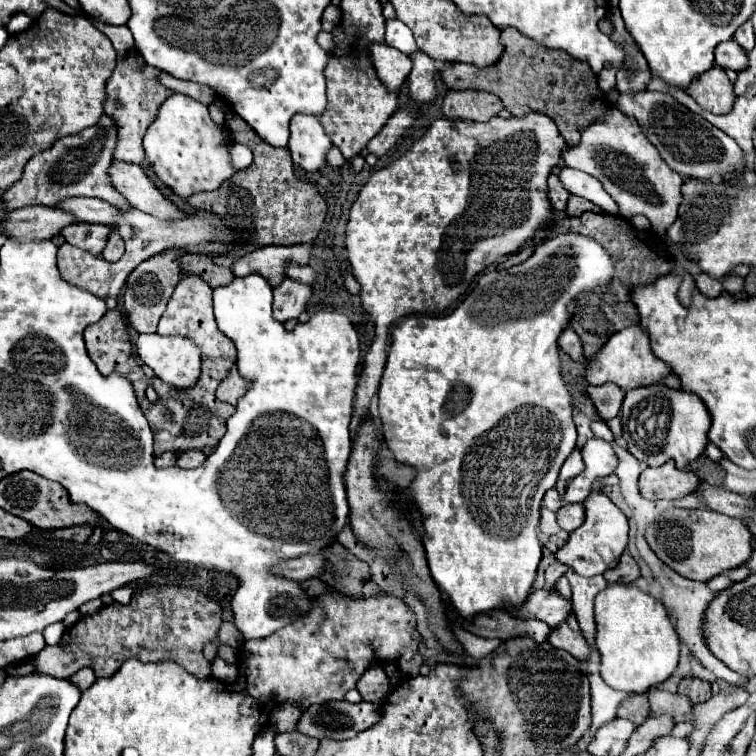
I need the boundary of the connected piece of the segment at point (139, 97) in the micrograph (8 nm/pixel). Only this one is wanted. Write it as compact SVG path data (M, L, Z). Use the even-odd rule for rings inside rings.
M133 49L127 51L125 55L117 55L117 67L113 75L107 79L107 87L105 87L107 99L103 107L105 115L115 119L115 125L119 131L115 153L113 153L117 159L123 159L127 163L141 163L145 159L145 151L141 145L143 135L147 127L155 121L155 115L163 105L163 101L175 93L159 83L159 75L161 71L143 63L143 57Z

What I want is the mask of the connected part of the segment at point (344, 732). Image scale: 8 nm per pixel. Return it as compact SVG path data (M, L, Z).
M329 701L323 705L313 705L303 711L297 729L309 737L317 739L351 739L365 727L375 725L381 719L381 705L377 703L349 703L349 701Z

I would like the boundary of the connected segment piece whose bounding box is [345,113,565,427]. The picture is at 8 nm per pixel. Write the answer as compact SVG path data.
M529 113L525 117L509 117L509 119L493 117L487 123L471 123L471 121L463 121L463 119L437 119L427 129L427 133L403 157L399 157L391 165L375 171L371 175L371 179L365 183L357 201L351 207L349 223L347 223L347 231L345 231L345 249L349 253L353 275L361 283L363 309L375 319L375 341L363 359L365 371L363 371L363 375L359 375L359 385L357 385L357 401L355 401L355 415L353 415L355 427L369 415L371 399L379 389L379 379L381 379L381 373L385 367L385 339L387 339L389 325L401 317L407 317L407 315L417 315L417 313L435 315L435 313L445 311L451 303L455 303L467 291L467 287L473 283L475 275L479 275L483 269L487 269L491 263L495 263L503 255L517 251L523 243L527 243L533 237L535 231L545 229L549 225L553 209L551 209L551 203L547 197L547 177L549 177L551 169L559 165L559 159L561 159L559 151L563 147L565 147L565 139L557 131L557 125L543 113Z

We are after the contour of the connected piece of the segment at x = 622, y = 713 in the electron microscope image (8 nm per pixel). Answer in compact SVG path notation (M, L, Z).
M629 695L627 699L623 699L623 703L619 705L619 717L629 719L635 725L641 725L647 717L649 717L649 703L647 703L647 695Z

